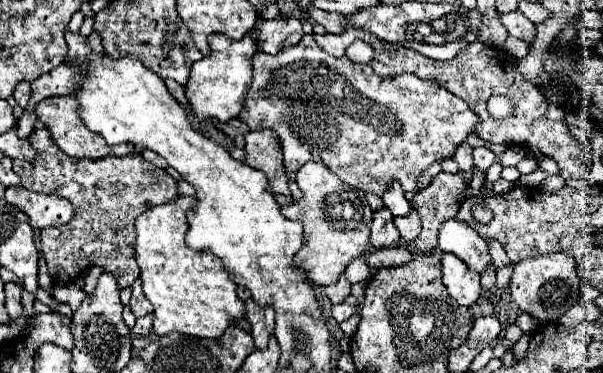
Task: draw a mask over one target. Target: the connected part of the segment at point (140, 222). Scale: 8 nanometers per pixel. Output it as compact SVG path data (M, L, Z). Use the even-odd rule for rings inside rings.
M180 195L178 199L150 207L142 215L136 217L136 247L134 247L134 257L140 267L140 281L144 289L144 297L154 305L154 329L158 335L168 335L172 331L182 333L182 335L192 335L192 337L208 337L216 339L222 337L226 327L244 317L244 301L236 295L236 283L224 273L224 267L220 265L220 259L212 255L210 251L192 251L186 241L186 211L196 205L194 197L184 197Z

